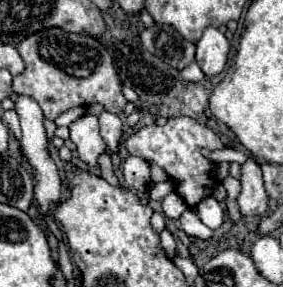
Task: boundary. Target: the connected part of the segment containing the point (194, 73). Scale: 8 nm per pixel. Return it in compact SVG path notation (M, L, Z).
M190 63L186 69L182 69L182 79L200 81L200 79L204 79L204 73L202 73L202 69L196 63Z

